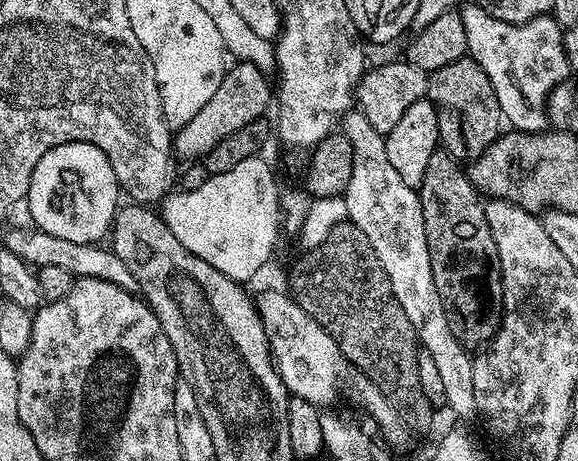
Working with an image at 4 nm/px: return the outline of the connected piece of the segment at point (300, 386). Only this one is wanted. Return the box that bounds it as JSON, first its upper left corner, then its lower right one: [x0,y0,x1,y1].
[254,288,345,406]

